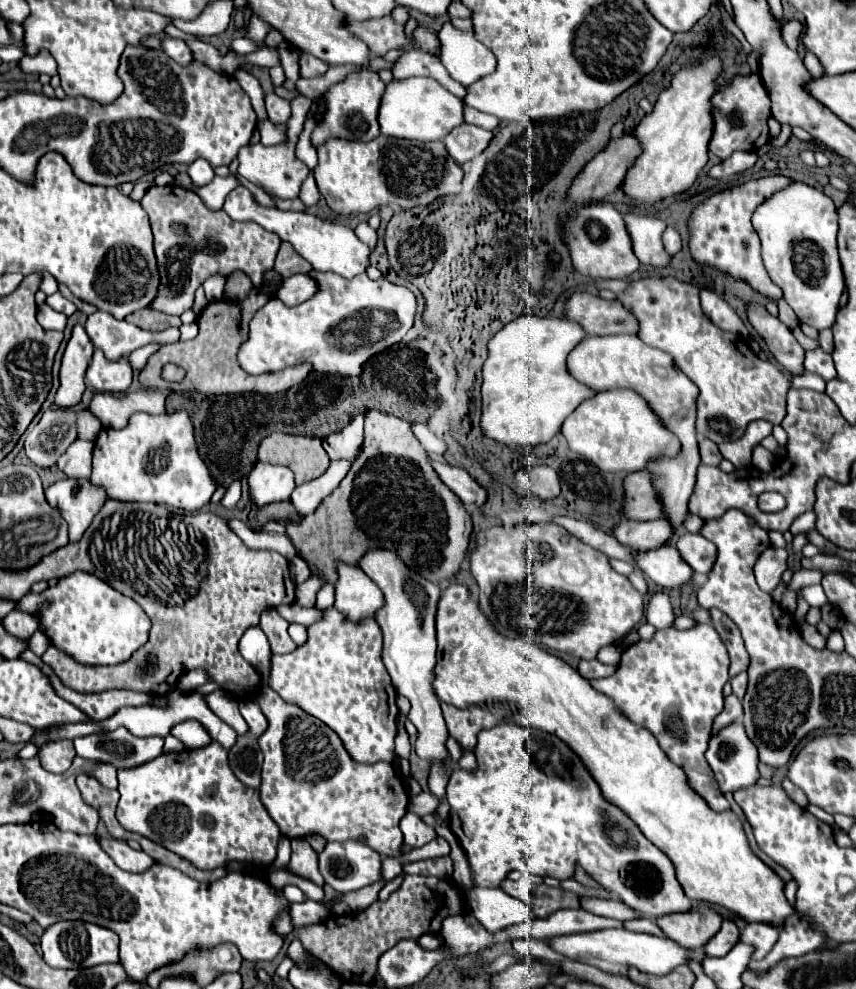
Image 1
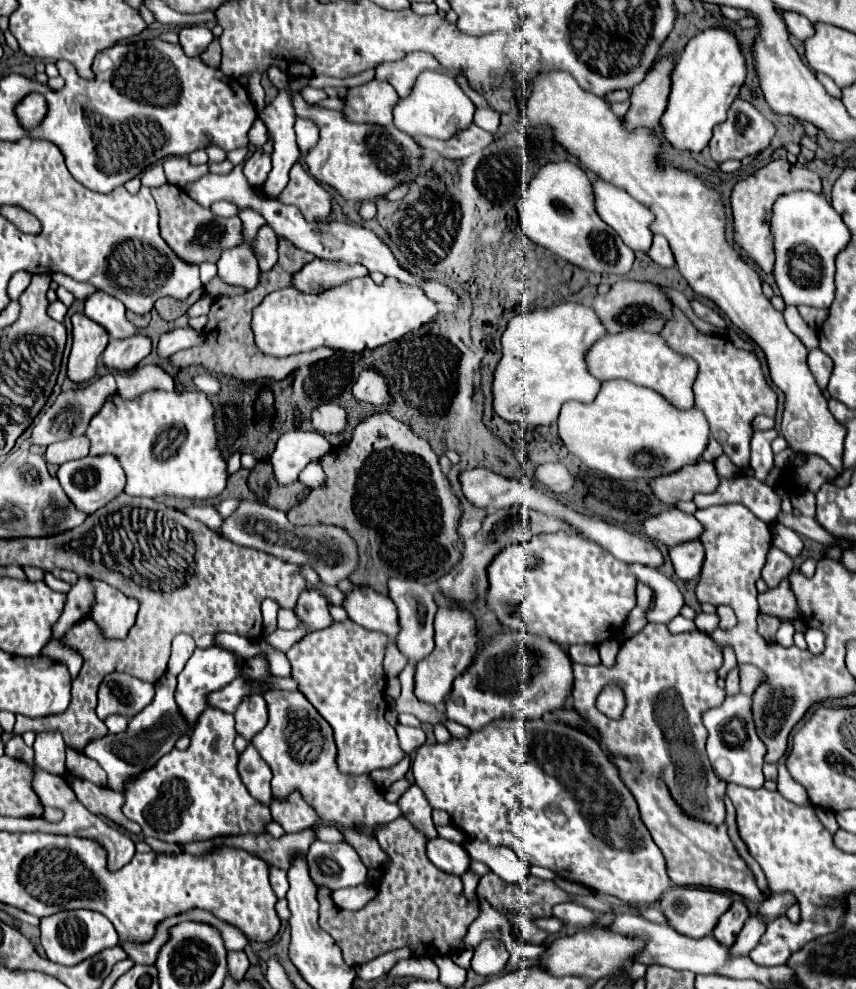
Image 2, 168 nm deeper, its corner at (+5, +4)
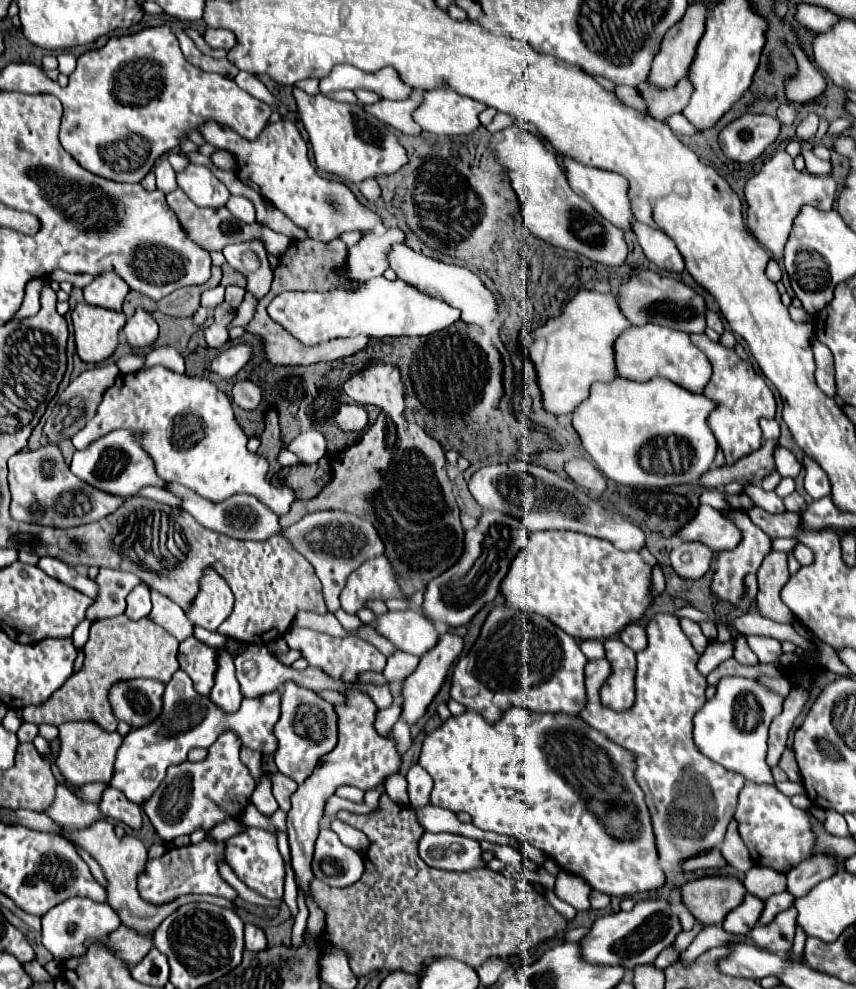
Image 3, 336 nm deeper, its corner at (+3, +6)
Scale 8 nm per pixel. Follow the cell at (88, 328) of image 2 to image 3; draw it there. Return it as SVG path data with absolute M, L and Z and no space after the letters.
M82 302L72 310L72 322L78 356L84 362L96 364L116 350L118 334L126 324L126 314Z

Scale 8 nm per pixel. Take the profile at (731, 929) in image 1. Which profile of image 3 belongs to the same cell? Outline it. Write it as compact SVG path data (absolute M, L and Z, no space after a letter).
M746 894L744 902L726 916L722 928L734 934L748 934L756 926L762 910L764 910L764 902L752 894Z

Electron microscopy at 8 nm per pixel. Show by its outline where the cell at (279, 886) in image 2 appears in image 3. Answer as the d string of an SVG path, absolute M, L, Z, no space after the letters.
M248 826L244 832L224 840L224 858L234 874L254 892L268 900L282 900L284 896L284 860L276 846L276 834L264 828Z

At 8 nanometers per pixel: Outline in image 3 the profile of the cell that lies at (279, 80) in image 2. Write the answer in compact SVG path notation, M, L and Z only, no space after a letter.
M294 88L294 98L300 120L310 134L314 160L320 170L360 184L364 178L398 172L406 164L406 150L398 144L398 138L378 118L366 114L362 106L338 102L322 94L310 96L300 88Z

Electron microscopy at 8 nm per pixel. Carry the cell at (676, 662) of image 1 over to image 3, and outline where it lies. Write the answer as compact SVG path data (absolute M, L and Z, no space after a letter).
M656 614L650 624L646 626L648 634L648 648L636 654L636 700L634 706L616 712L606 708L600 702L600 688L610 676L610 664L606 658L602 660L590 660L586 666L586 690L588 690L588 704L582 710L580 718L588 722L592 728L604 732L612 742L620 744L626 750L632 750L636 754L636 780L646 796L646 804L652 816L652 826L654 826L654 838L656 838L656 848L658 848L658 858L668 866L668 868L678 868L680 862L694 858L696 854L708 852L712 848L718 848L720 842L724 840L726 828L734 816L740 786L744 786L746 778L728 772L720 764L712 762L704 754L698 752L692 740L692 718L700 706L704 706L706 698L706 678L696 670L698 654L694 646L688 642L686 634L680 630L680 622L676 616L670 614Z

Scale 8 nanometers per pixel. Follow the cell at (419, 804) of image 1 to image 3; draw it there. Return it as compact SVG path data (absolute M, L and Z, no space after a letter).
M514 706L498 722L490 724L484 722L482 714L466 710L426 734L418 762L434 780L430 804L452 812L468 812L480 830L514 836L536 846L556 860L560 868L586 878L598 892L632 896L658 890L664 884L650 814L634 778L634 752L616 746L580 716L534 714Z

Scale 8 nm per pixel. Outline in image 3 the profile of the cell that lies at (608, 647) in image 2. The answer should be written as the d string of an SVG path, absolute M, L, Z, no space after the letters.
M616 636L604 640L604 648L606 648L606 658L612 664L612 676L608 678L606 686L600 692L602 702L614 710L628 710L628 706L632 706L635 700L636 656Z

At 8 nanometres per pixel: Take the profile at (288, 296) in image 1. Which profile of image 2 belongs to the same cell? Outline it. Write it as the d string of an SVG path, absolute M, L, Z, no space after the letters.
M316 258L292 276L292 288L298 288L300 292L306 294L314 294L314 292L324 292L326 288L336 288L344 282L350 282L366 274L368 270L362 264L348 266L348 264L324 262Z

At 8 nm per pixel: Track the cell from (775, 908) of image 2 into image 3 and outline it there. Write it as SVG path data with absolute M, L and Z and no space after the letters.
M812 856L808 858L808 862L800 862L800 866L788 872L788 892L796 898L804 896L810 892L810 888L830 878L838 870L840 866L836 866L834 856Z

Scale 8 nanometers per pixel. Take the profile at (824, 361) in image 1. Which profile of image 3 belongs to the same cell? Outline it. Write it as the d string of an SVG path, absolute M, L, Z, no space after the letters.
M818 340L812 342L812 352L814 352L814 362L816 362L816 384L826 396L834 398L836 396L836 380L834 380L832 352Z

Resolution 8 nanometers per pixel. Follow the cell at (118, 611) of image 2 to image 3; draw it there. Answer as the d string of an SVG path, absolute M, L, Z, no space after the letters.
M136 586L130 594L128 594L128 608L126 608L126 616L130 620L140 620L144 616L148 616L152 610L152 602L150 602L150 592L146 586Z

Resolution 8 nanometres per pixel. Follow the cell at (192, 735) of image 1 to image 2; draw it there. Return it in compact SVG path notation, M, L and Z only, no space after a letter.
M216 646L206 648L206 650L200 650L200 648L194 650L194 654L186 662L184 670L178 674L178 686L176 686L176 694L174 694L178 710L182 712L182 718L186 720L186 724L190 724L190 730L194 730L194 724L198 722L202 708L206 708L206 694L232 682L238 676L238 672L240 672L240 666L234 662L234 656L230 650L216 648Z

